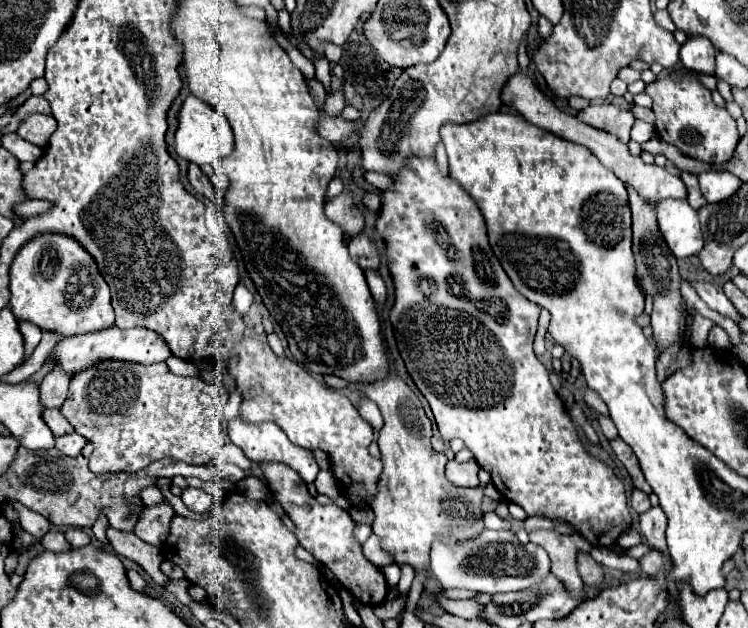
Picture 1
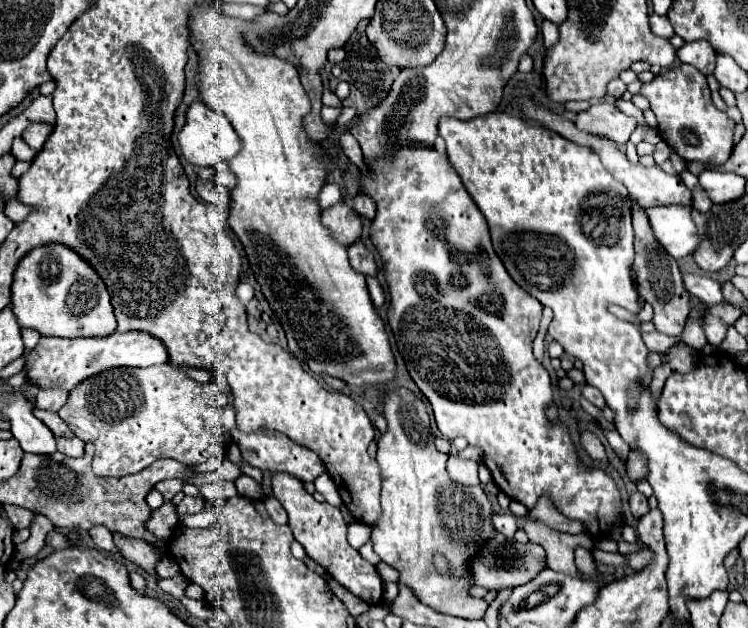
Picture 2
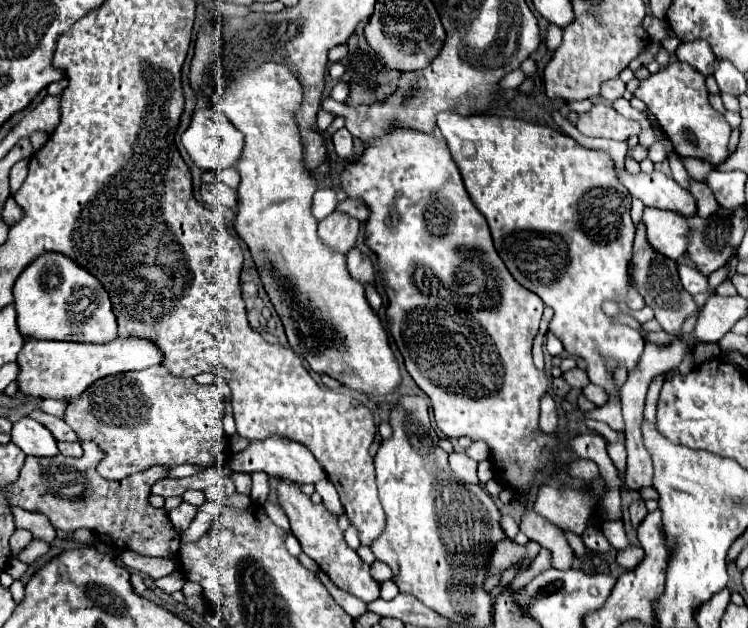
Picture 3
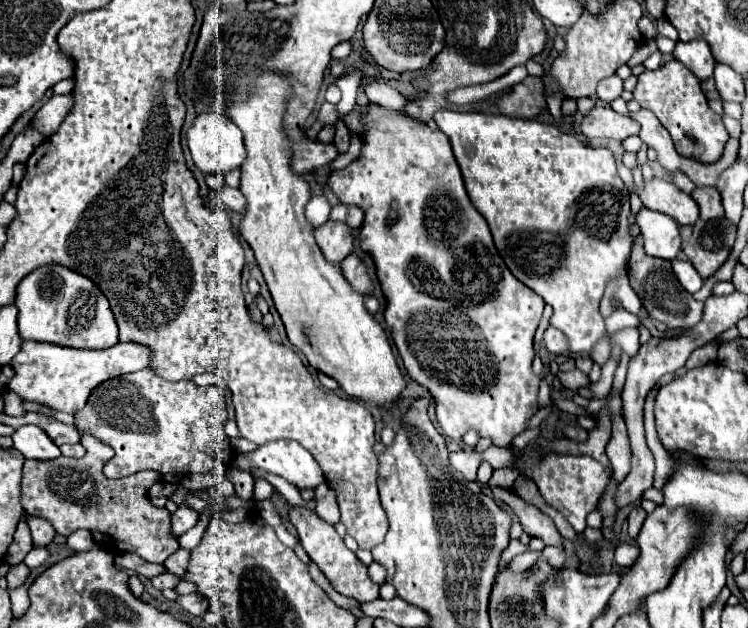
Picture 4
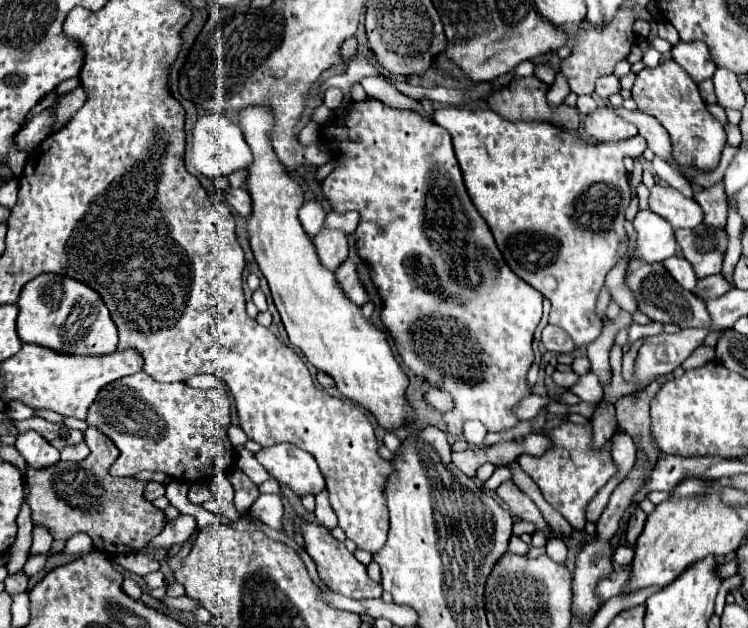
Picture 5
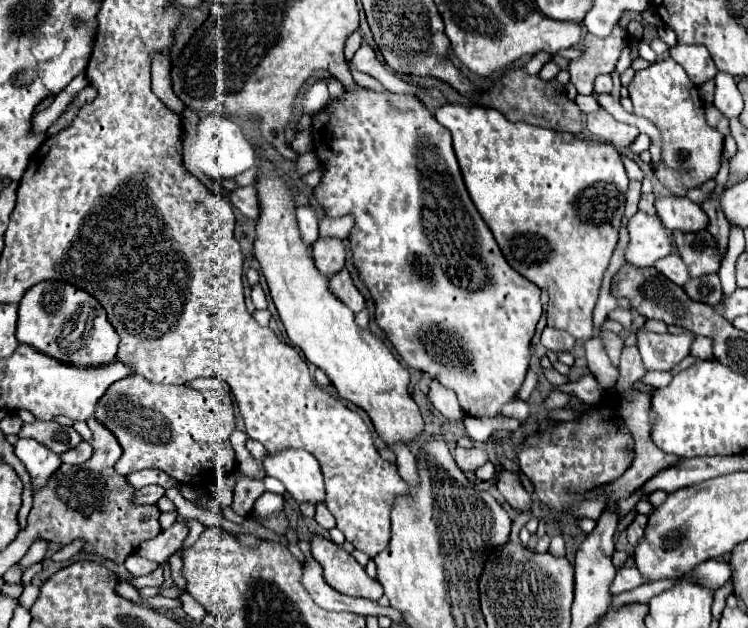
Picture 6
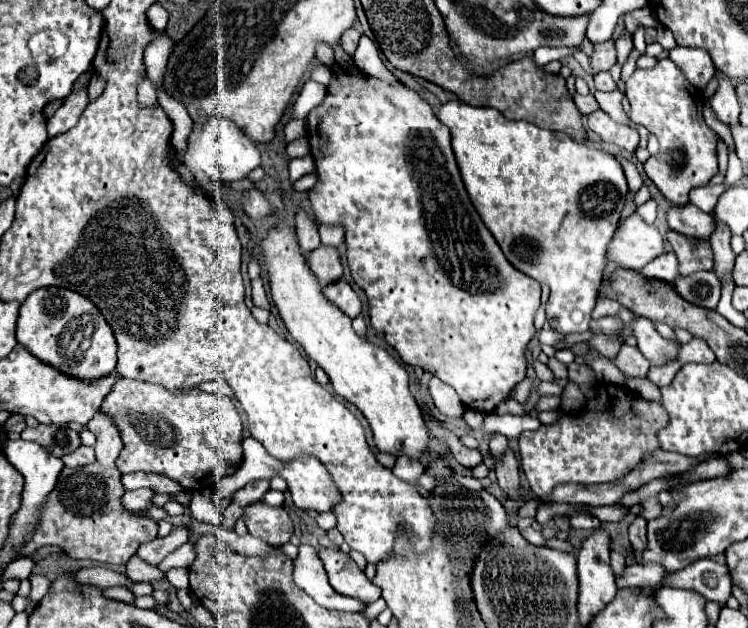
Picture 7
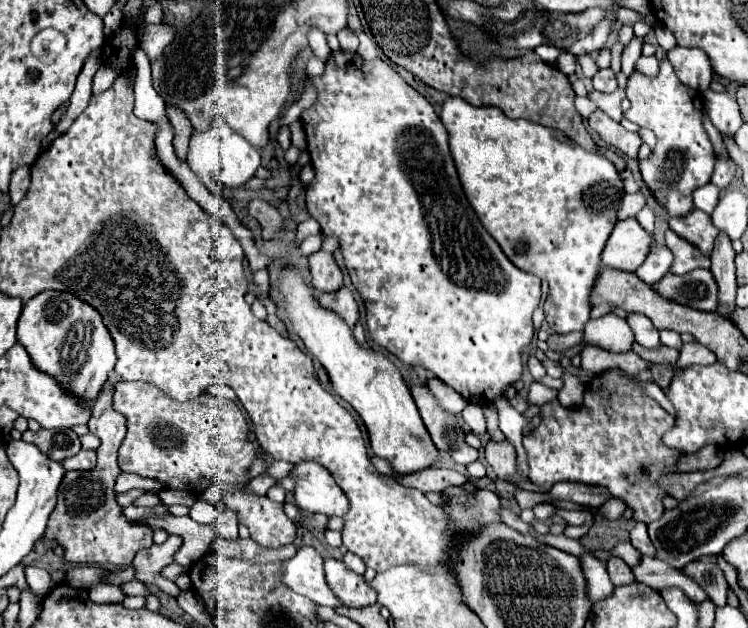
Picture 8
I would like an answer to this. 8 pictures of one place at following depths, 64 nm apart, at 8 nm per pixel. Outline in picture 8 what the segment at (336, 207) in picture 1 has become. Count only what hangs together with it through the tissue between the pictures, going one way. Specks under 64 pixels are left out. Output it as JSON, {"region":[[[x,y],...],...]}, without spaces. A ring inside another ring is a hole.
{"region":[[[318,250],[308,258],[308,262],[310,262],[312,286],[318,292],[336,292],[342,286],[342,272],[334,262],[332,254]]]}

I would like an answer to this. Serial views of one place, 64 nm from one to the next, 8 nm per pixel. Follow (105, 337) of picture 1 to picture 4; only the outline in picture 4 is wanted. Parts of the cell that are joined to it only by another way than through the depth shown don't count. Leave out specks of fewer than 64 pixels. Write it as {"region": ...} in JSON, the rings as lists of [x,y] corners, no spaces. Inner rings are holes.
{"region":[[[22,342],[22,350],[14,360],[8,362],[8,366],[12,366],[16,374],[6,384],[6,388],[16,392],[22,400],[44,404],[66,414],[76,414],[84,408],[98,384],[148,368],[148,348],[138,344],[116,344],[104,352],[92,352],[60,348],[56,344],[44,342]]]}

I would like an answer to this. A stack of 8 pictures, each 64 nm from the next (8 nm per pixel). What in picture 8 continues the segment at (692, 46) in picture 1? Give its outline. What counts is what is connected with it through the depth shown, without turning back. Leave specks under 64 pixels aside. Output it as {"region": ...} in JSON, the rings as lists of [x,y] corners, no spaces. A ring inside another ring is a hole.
{"region":[[[676,46],[668,52],[668,62],[672,64],[678,80],[698,92],[708,90],[712,82],[712,66],[708,56],[698,48]]]}

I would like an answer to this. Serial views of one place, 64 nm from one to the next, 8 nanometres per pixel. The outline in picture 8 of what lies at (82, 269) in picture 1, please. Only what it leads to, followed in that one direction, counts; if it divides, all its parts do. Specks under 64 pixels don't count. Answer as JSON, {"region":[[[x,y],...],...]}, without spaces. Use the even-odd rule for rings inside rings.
{"region":[[[42,292],[24,304],[18,320],[18,342],[26,348],[32,364],[40,372],[50,374],[62,390],[82,400],[86,408],[94,406],[116,364],[114,344],[100,314],[90,304],[66,292]]]}

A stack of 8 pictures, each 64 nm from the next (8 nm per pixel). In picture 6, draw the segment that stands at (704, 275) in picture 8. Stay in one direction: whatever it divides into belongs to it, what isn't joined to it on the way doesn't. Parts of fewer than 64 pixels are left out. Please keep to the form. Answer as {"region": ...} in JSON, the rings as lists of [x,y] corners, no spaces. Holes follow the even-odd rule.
{"region":[[[716,274],[700,276],[700,278],[690,278],[684,286],[684,292],[692,296],[694,302],[704,302],[704,304],[718,304],[722,300],[722,290],[720,290],[720,278]]]}

